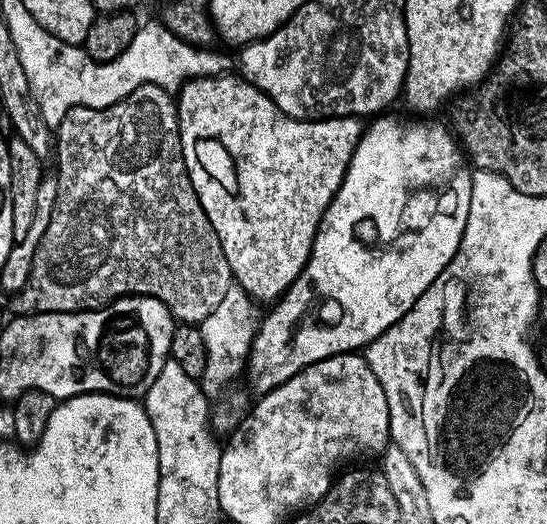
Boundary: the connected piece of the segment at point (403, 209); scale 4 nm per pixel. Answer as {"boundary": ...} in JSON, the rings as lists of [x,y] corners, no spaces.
{"boundary":[[[385,116],[374,117],[370,121],[374,122],[370,126],[368,123],[364,127],[361,138],[353,150],[351,164],[343,176],[343,184],[339,188],[339,192],[335,192],[335,196],[315,232],[311,256],[303,268],[303,272],[299,272],[299,276],[293,281],[291,288],[277,299],[275,305],[270,309],[274,310],[269,315],[266,313],[260,319],[260,326],[253,338],[252,345],[249,347],[247,359],[249,382],[257,389],[258,395],[279,388],[279,384],[291,380],[291,376],[303,372],[303,368],[307,368],[319,360],[327,360],[336,354],[357,352],[368,346],[370,342],[374,342],[379,335],[387,332],[387,328],[395,325],[413,307],[415,300],[419,300],[419,296],[423,296],[423,292],[427,292],[427,288],[431,288],[431,284],[437,279],[439,272],[443,272],[443,268],[447,268],[447,264],[451,264],[455,252],[459,252],[459,240],[463,236],[463,228],[467,228],[467,212],[471,212],[473,170],[459,145],[458,139],[452,133],[449,135],[443,127],[436,126],[433,122],[425,122],[429,120],[404,122],[401,118],[381,117]]]}

